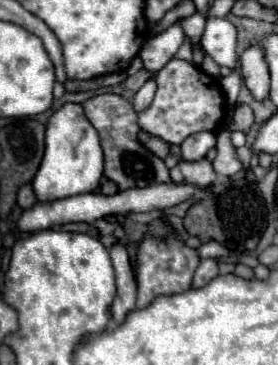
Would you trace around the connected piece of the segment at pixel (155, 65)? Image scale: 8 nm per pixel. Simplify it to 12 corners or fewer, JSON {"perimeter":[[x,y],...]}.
{"perimeter":[[181,21],[149,37],[139,51],[153,73],[173,59],[185,41]]}

